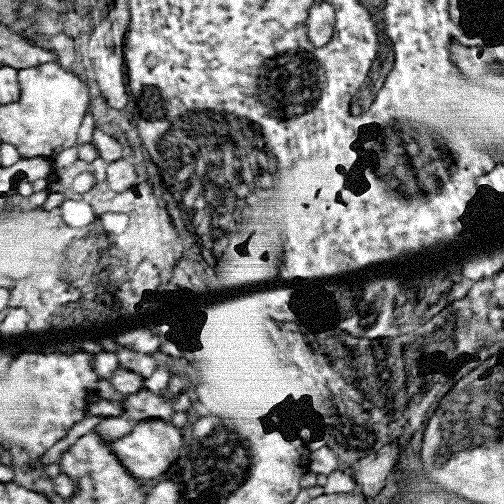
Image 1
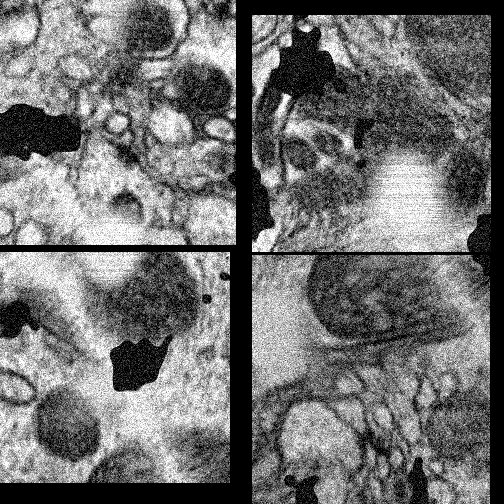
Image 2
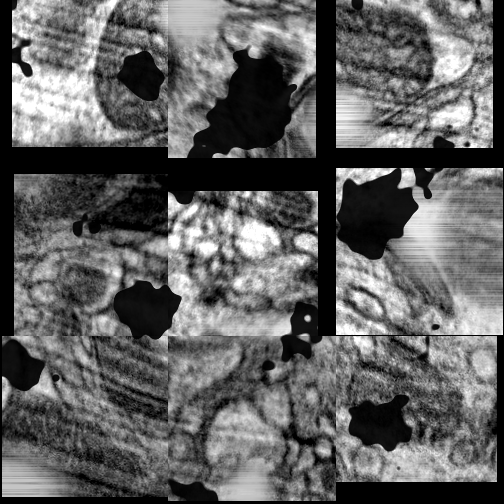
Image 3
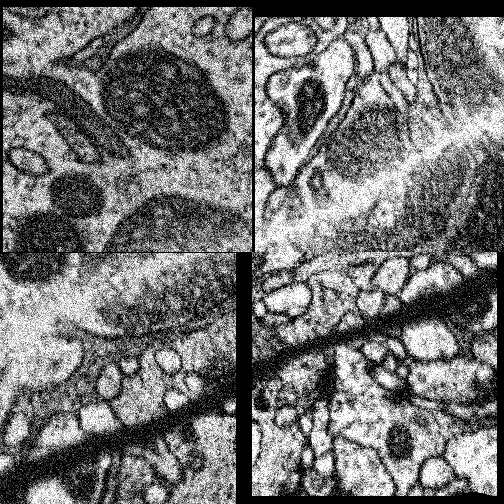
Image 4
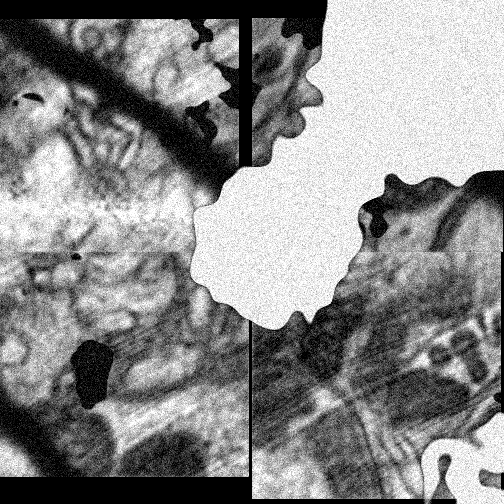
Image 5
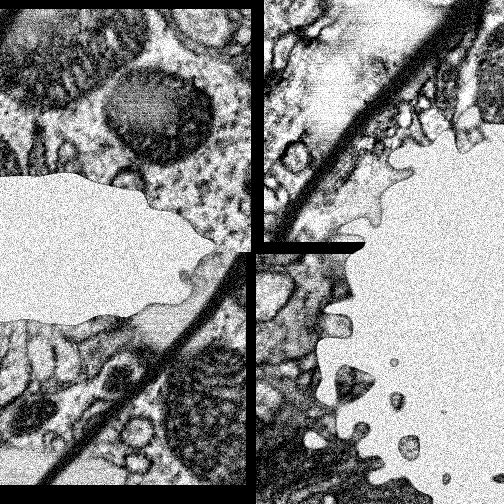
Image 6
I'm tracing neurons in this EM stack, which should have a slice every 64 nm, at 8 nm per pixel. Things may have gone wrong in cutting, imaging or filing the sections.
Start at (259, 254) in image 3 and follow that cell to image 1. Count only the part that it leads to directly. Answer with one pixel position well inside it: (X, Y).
(144, 454)

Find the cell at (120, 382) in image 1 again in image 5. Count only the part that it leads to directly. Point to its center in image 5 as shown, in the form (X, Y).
(102, 131)

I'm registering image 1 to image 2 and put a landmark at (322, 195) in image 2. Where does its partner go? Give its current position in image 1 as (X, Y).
(313, 339)

